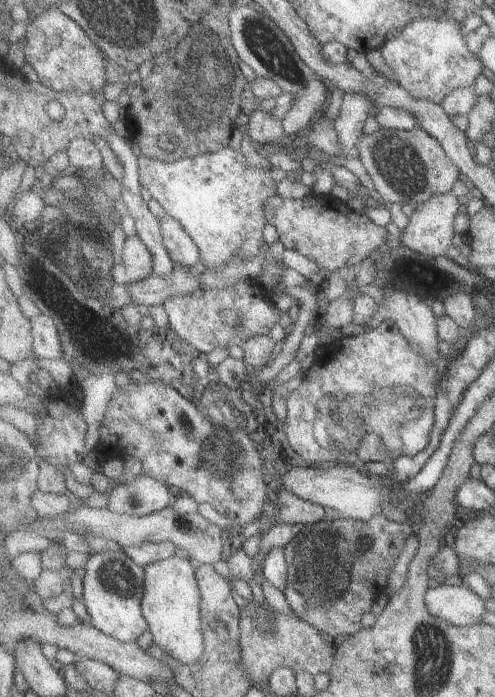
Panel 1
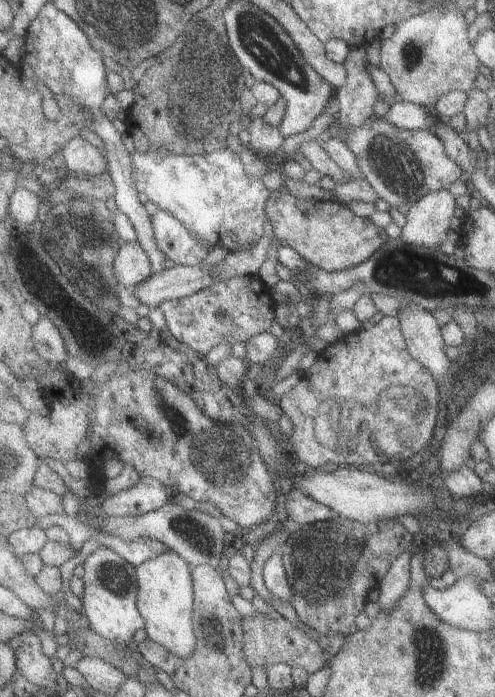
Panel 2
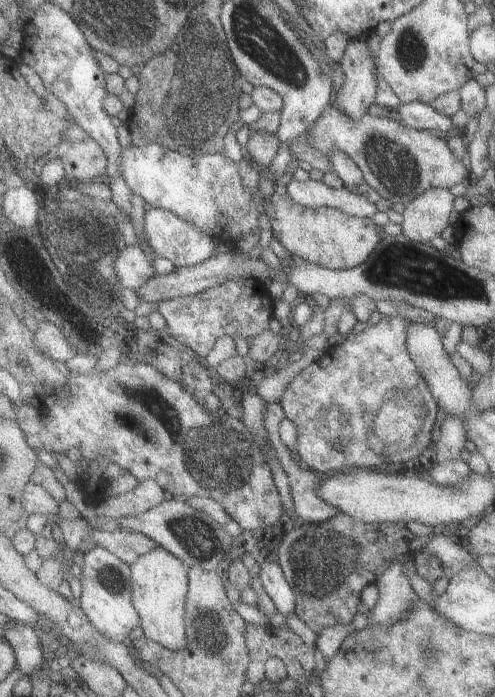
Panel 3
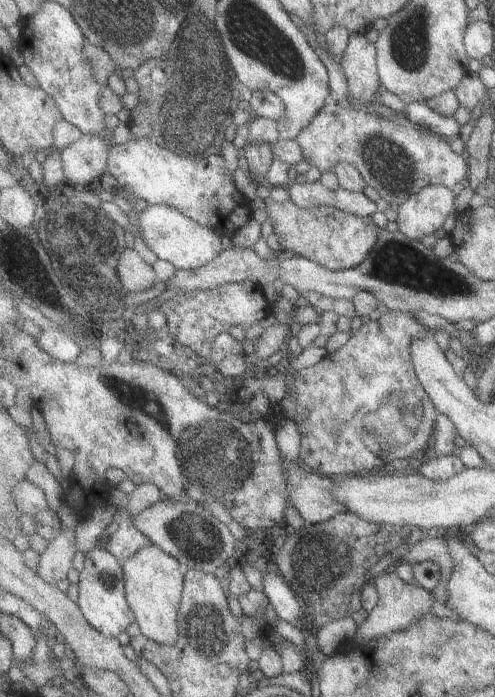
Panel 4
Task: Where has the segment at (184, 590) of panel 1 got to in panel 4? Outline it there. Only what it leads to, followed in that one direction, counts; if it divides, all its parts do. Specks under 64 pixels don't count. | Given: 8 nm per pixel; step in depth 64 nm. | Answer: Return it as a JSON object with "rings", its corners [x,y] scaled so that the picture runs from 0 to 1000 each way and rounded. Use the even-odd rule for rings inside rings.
{"rings":[[[309,780],[281,786],[281,792],[240,803],[240,809],[248,815],[257,867],[273,881],[273,895],[281,898],[285,912],[313,918],[321,924],[354,924],[362,912],[358,895],[362,867],[370,864],[370,835],[382,815]]]}

